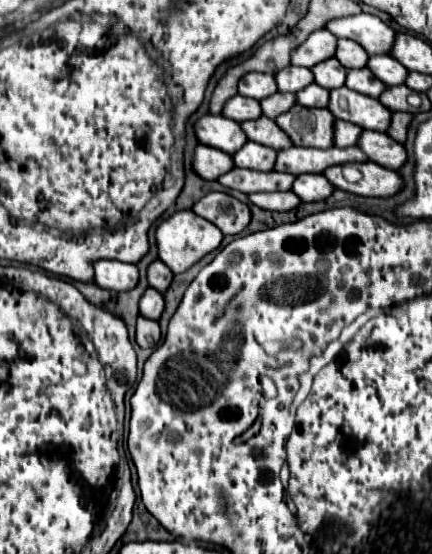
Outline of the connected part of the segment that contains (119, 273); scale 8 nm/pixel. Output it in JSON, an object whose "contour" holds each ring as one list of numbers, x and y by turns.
{"contour":[[101,259,93,261,93,269,95,269,95,283,103,289,127,291,133,289,139,281,139,271,131,263]]}

